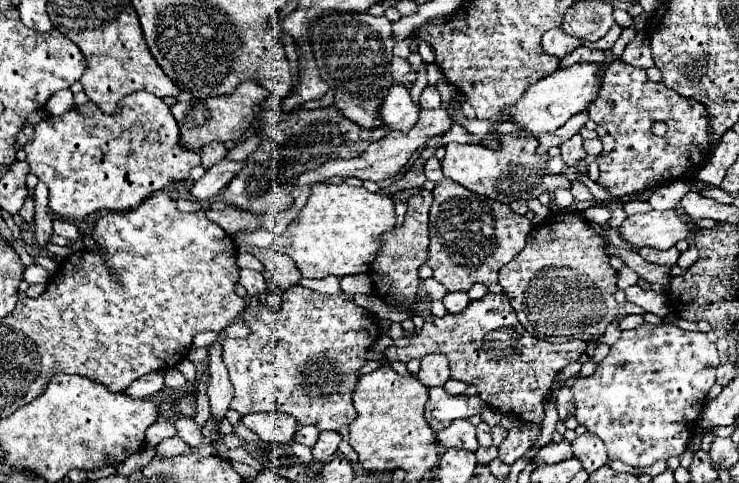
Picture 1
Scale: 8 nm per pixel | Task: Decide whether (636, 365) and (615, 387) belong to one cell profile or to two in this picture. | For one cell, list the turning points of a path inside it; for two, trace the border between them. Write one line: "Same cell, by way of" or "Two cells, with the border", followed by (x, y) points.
Same cell, by way of (624, 375)

